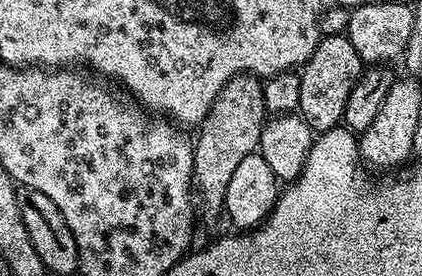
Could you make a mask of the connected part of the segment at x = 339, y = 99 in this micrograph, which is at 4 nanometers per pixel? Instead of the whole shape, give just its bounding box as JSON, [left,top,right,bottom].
[298,33,363,132]

